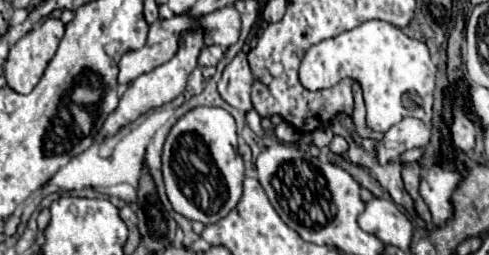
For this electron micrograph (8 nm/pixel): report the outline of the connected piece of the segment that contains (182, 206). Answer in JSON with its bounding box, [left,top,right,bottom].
[163,106,243,224]

